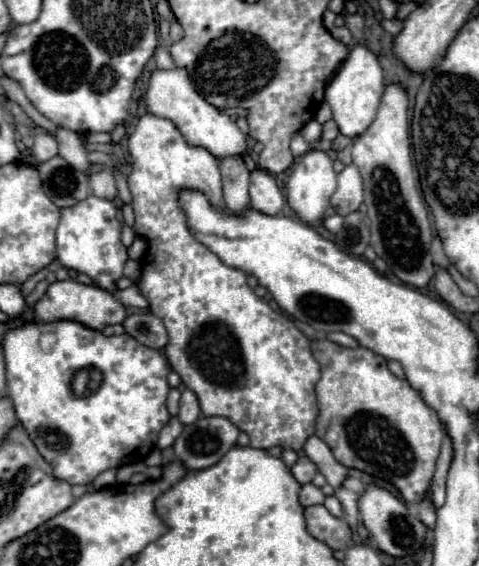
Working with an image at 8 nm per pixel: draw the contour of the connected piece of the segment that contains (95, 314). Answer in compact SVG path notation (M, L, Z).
M63 280L49 286L45 296L35 304L35 316L43 324L51 324L59 320L73 320L91 330L103 330L109 324L121 324L125 320L125 308L103 288L85 286L75 280Z

